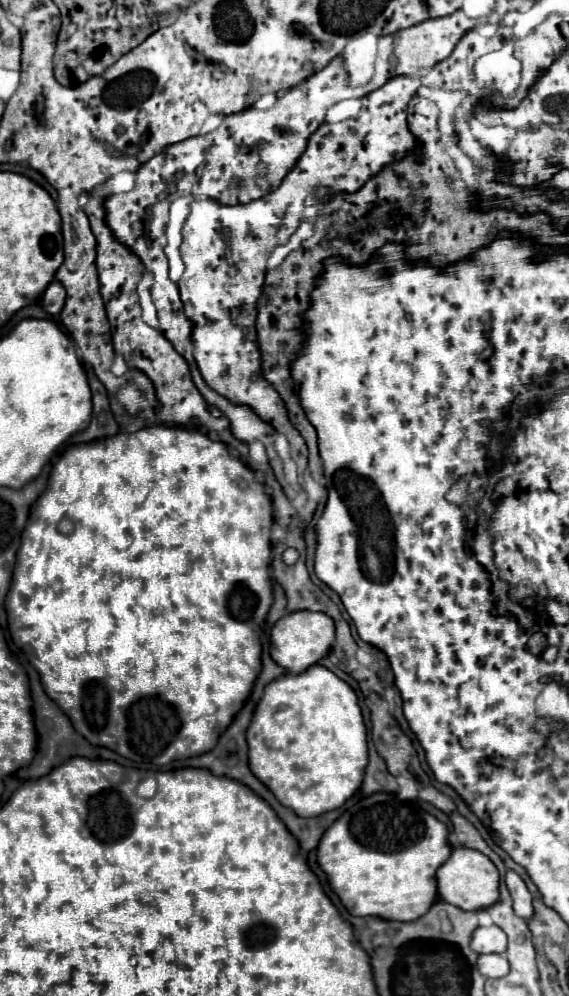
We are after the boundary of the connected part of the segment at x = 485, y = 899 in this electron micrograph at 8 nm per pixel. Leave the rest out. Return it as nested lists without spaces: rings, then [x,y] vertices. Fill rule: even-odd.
[[[468,847],[452,849],[450,859],[438,869],[436,879],[438,879],[440,899],[454,907],[464,909],[464,911],[486,909],[490,905],[494,905],[498,899],[498,883],[500,883],[498,869],[486,855],[482,855],[476,849],[468,849]]]

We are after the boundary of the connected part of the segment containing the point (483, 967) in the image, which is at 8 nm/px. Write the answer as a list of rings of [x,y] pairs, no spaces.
[[[480,955],[476,961],[476,969],[484,977],[504,977],[510,967],[504,955]]]

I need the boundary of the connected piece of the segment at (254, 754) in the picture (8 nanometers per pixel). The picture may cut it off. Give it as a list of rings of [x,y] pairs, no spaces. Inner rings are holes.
[[[312,665],[300,675],[282,675],[266,685],[262,699],[254,709],[252,723],[246,731],[248,767],[298,817],[318,817],[338,809],[348,801],[362,783],[368,763],[366,725],[356,699],[356,693],[322,665]]]

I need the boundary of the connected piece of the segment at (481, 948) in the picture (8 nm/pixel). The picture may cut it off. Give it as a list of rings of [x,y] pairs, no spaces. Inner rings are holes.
[[[496,925],[478,927],[472,933],[470,947],[476,953],[504,953],[506,951],[506,933]]]

